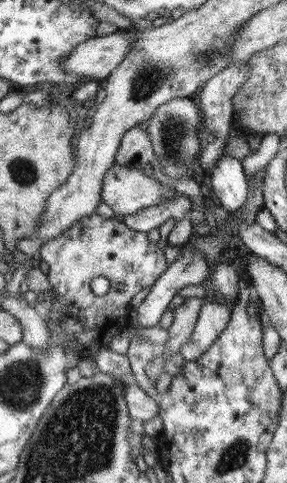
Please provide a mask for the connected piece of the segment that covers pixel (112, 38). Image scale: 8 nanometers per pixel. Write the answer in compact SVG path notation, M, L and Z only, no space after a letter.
M127 29L87 39L79 43L63 61L65 73L104 81L124 61L131 49L131 43L131 33Z

